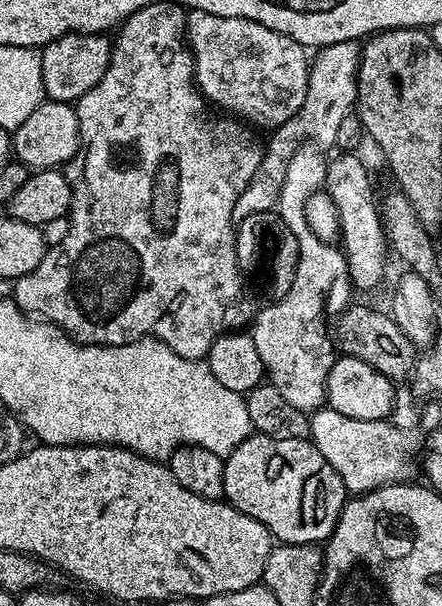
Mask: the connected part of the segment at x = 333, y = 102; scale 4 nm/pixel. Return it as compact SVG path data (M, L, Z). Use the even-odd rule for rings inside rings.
M359 41L339 42L329 46L321 46L315 51L308 68L308 91L306 100L302 100L302 108L286 124L275 127L266 138L264 159L258 164L258 172L250 180L250 184L238 196L234 204L233 219L260 213L267 215L268 210L277 209L283 180L286 177L287 165L297 149L309 142L317 148L335 147L335 136L342 120L353 113L356 103L356 74L360 71Z

